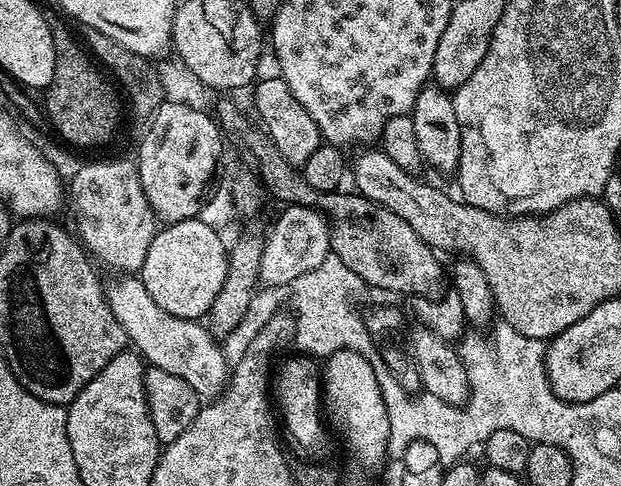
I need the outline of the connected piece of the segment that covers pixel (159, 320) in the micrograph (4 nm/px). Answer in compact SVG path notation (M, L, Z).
M120 276L115 280L117 282L106 286L110 312L118 316L118 324L122 324L135 353L148 366L157 366L162 368L162 372L170 372L170 376L178 376L178 380L186 380L201 400L220 397L228 384L230 363L224 355L223 345L212 337L207 325L191 318L170 316L170 312L158 308L158 304L154 304L154 296L146 292L139 277Z

